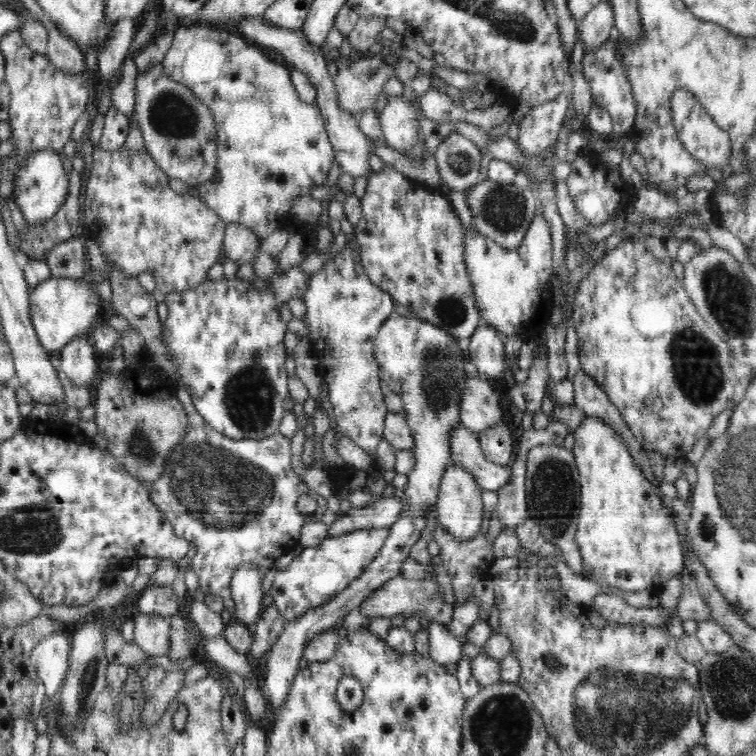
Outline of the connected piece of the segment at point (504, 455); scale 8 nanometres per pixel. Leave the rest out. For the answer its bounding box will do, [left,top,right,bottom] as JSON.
[477,423,515,466]

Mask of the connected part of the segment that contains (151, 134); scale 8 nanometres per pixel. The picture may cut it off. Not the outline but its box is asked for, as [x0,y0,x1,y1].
[129,65,217,186]

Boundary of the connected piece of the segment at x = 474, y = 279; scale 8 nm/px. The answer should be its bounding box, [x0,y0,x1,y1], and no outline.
[464,202,554,342]

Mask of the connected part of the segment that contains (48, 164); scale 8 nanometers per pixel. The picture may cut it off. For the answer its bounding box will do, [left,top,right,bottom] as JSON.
[12,149,69,226]

